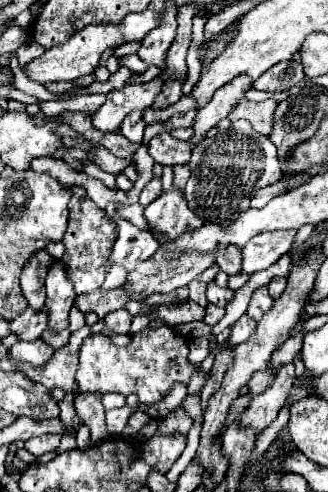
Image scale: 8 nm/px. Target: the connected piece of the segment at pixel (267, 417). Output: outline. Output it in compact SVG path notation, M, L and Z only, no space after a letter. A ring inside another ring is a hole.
M285 364L275 370L275 380L259 394L251 398L249 408L243 412L243 426L253 428L257 434L265 430L279 414L285 404L287 390L291 390L295 380L295 366Z

